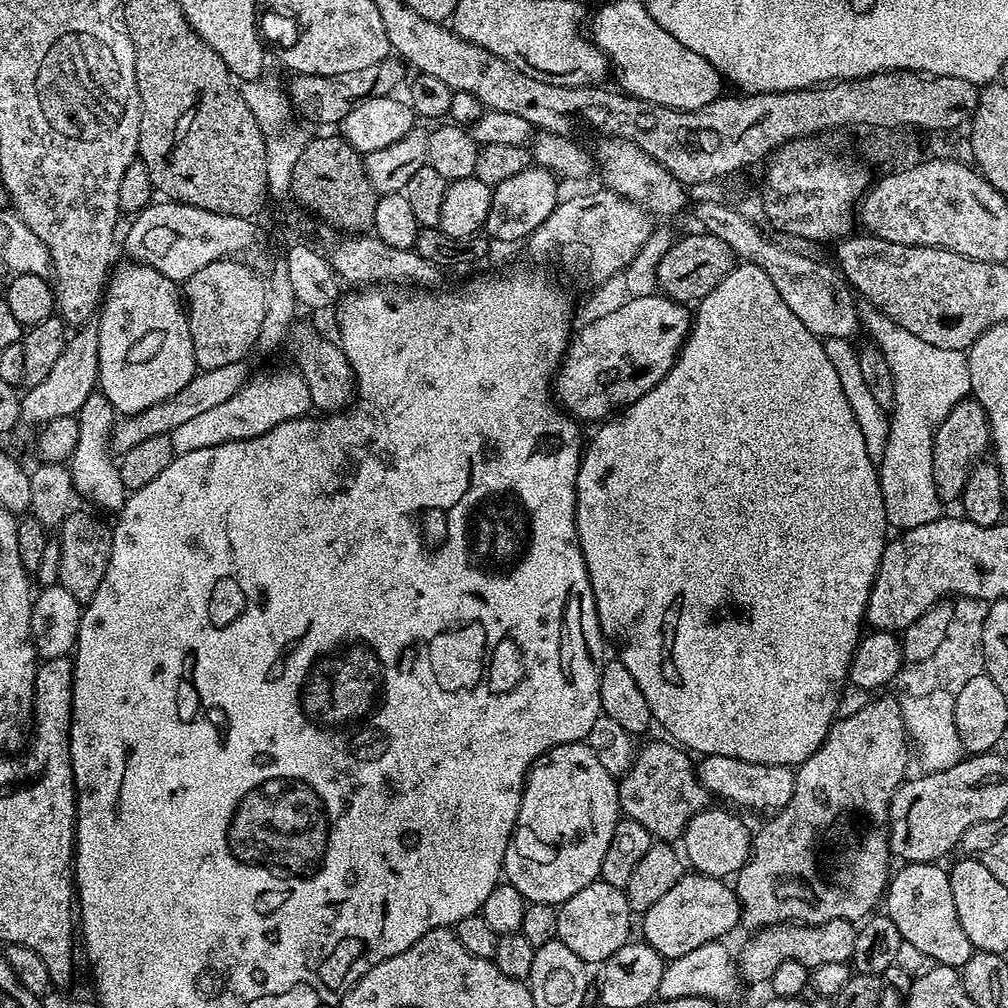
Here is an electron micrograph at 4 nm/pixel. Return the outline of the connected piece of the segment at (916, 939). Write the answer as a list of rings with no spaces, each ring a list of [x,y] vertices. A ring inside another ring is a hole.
[[[905,863],[904,868],[895,869],[894,875],[887,881],[886,914],[898,926],[898,934],[905,945],[916,952],[929,956],[936,964],[945,964],[948,968],[963,969],[964,963],[972,957],[974,951],[962,922],[958,922],[958,910],[954,910],[954,894],[950,890],[950,875],[944,872],[939,863]]]

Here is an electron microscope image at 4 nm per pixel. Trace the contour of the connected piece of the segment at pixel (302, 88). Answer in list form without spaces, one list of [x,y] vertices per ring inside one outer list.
[[[389,58],[374,62],[366,70],[354,70],[354,74],[338,74],[337,76],[302,76],[291,77],[292,81],[286,84],[286,91],[292,101],[293,109],[300,112],[308,120],[317,120],[320,124],[339,125],[346,114],[361,100],[369,96],[391,96],[396,87],[404,80],[406,65],[399,58]]]

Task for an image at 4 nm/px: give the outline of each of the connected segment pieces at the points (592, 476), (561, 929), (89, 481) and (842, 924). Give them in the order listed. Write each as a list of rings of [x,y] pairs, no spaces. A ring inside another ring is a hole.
[[[737,263],[736,267],[730,270],[730,274],[726,274],[726,278],[722,278],[722,282],[718,282],[718,286],[714,286],[714,290],[710,290],[710,294],[706,294],[706,298],[699,300],[695,308],[694,319],[688,329],[688,338],[684,341],[680,355],[676,357],[676,365],[666,374],[666,378],[662,378],[662,382],[658,382],[658,386],[654,386],[654,390],[646,390],[646,394],[642,394],[642,398],[638,398],[627,408],[617,411],[611,418],[605,419],[597,427],[601,428],[593,434],[592,441],[589,444],[587,441],[580,457],[580,469],[576,483],[576,533],[580,539],[580,549],[586,562],[601,633],[611,647],[612,644],[616,647],[615,655],[624,663],[626,670],[630,670],[630,674],[634,676],[634,682],[638,682],[638,690],[642,690],[642,698],[646,698],[652,711],[653,721],[657,725],[661,724],[673,736],[669,737],[677,745],[683,746],[693,753],[700,752],[699,754],[704,756],[738,758],[742,762],[799,766],[806,758],[810,758],[810,754],[816,752],[818,746],[828,737],[828,731],[832,729],[832,725],[837,719],[836,707],[840,701],[840,693],[845,687],[848,667],[852,661],[856,644],[860,641],[862,629],[866,624],[864,615],[870,598],[870,590],[874,586],[874,578],[878,574],[884,545],[890,536],[887,510],[883,502],[883,492],[880,489],[880,473],[866,450],[866,438],[862,438],[862,430],[858,430],[858,422],[854,422],[850,402],[846,402],[842,382],[838,382],[838,373],[830,363],[830,358],[826,358],[823,343],[786,306],[781,295],[778,294],[778,290],[767,276],[766,270],[760,269],[754,264]]]
[[[598,878],[590,886],[578,890],[578,894],[570,897],[565,904],[559,905],[556,935],[562,943],[570,946],[570,950],[574,950],[574,954],[578,954],[578,958],[582,958],[585,964],[600,966],[610,958],[610,954],[618,951],[623,944],[629,943],[632,919],[634,913],[628,905],[623,888],[610,886]]]
[[[100,390],[94,391],[86,398],[86,402],[77,412],[79,422],[78,444],[74,454],[68,461],[75,491],[86,495],[98,505],[118,512],[123,508],[128,497],[128,491],[122,482],[117,461],[110,458],[112,450],[111,431],[115,427],[116,411],[108,397]]]
[[[831,920],[821,924],[769,924],[751,933],[752,936],[740,948],[739,974],[745,981],[760,984],[771,981],[774,970],[781,962],[802,962],[809,970],[826,966],[826,962],[848,964],[854,954],[857,925],[850,920]]]

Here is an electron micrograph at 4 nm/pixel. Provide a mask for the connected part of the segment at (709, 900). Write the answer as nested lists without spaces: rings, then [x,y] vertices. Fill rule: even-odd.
[[[686,874],[654,906],[642,913],[643,943],[649,944],[665,961],[681,958],[684,954],[712,941],[723,941],[735,924],[741,923],[740,899],[731,883],[718,876]]]

